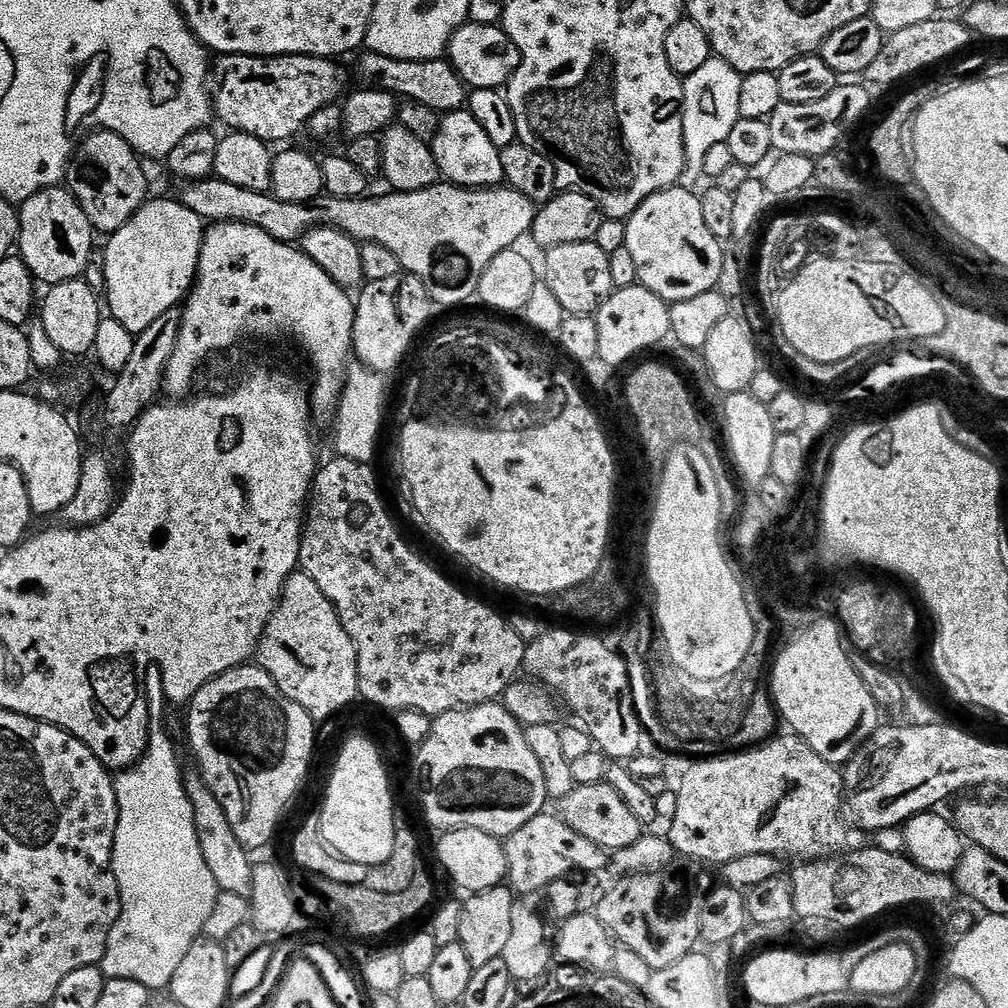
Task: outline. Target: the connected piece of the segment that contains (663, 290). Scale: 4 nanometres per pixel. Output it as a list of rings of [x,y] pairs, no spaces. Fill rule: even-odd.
[[[683,186],[667,188],[642,202],[638,210],[626,221],[624,248],[608,254],[610,258],[610,278],[613,289],[639,287],[658,294],[669,305],[686,302],[686,298],[695,298],[698,294],[713,291],[722,274],[725,245],[706,226],[702,219],[702,202],[695,191]]]

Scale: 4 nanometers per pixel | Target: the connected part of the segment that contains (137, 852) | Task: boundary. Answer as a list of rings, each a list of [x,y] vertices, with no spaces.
[[[153,731],[139,760],[115,777],[120,813],[114,834],[112,869],[120,887],[120,913],[114,930],[110,930],[102,961],[108,980],[133,980],[142,982],[149,990],[167,989],[190,946],[201,939],[206,918],[210,918],[210,910],[214,910],[218,889],[202,854],[194,824],[194,806],[190,806],[184,789],[185,775],[185,769],[180,769],[180,752],[175,742],[164,732]]]

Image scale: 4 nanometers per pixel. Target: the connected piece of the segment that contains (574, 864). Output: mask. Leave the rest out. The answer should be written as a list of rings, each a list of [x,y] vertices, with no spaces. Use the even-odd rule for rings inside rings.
[[[541,814],[530,818],[522,830],[507,837],[504,853],[508,859],[507,887],[520,896],[543,893],[550,882],[571,877],[572,872],[600,872],[610,864],[610,856],[605,848],[582,838],[578,830],[570,830],[559,815]]]

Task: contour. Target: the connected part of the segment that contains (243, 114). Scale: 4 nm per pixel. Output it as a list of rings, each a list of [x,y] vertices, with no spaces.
[[[221,55],[217,60],[220,61],[217,64],[215,61],[210,68],[210,95],[215,117],[225,124],[225,129],[245,132],[265,142],[288,140],[303,133],[318,110],[337,103],[349,91],[348,76],[340,65],[343,63],[326,56]]]

